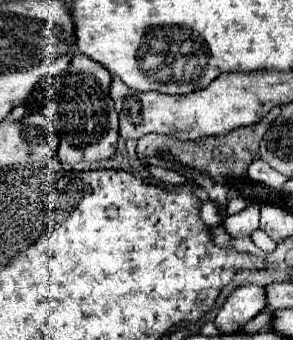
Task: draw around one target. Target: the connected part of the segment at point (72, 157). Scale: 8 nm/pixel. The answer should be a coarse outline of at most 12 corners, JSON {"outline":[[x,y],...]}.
{"outline":[[75,54],[43,86],[59,160],[111,158],[111,74]]}

